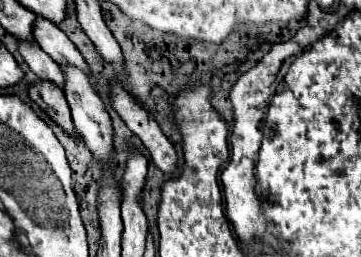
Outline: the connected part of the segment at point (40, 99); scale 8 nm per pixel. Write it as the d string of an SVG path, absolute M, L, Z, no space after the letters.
M38 80L30 86L30 98L74 140L80 140L80 134L74 130L74 122L70 118L70 106L66 102L64 92L54 86L54 82Z

